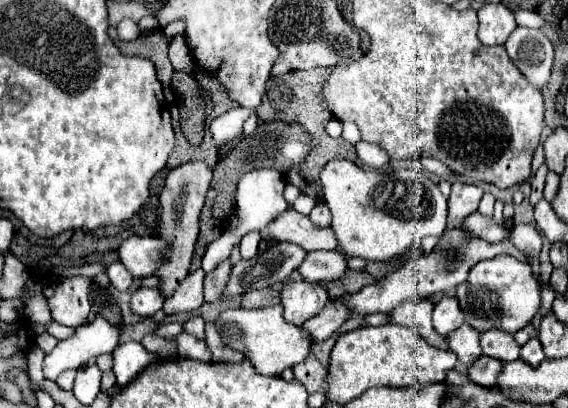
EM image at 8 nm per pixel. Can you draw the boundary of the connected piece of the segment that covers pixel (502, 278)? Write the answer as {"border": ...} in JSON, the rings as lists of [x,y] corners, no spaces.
{"border":[[[499,254],[495,258],[475,264],[469,272],[467,282],[457,286],[459,306],[463,308],[465,322],[487,332],[491,328],[503,328],[513,334],[527,326],[541,306],[541,286],[535,280],[535,274],[527,260],[519,260],[509,254]]]}

